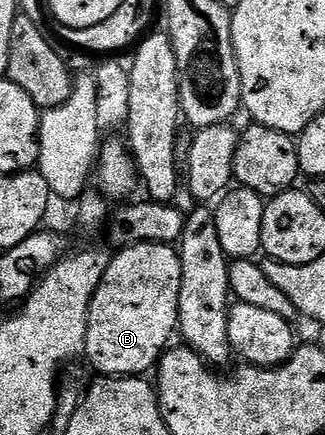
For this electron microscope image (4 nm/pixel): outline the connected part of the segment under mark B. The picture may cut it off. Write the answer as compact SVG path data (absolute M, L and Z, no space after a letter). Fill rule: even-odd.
M142 242L136 246L122 247L112 257L109 268L105 268L103 283L97 288L97 292L91 301L91 307L87 313L87 339L85 340L85 359L96 370L99 376L143 376L147 369L154 367L165 351L172 345L171 337L176 337L179 328L179 297L181 296L181 260L179 251L174 245L166 246L160 242Z

